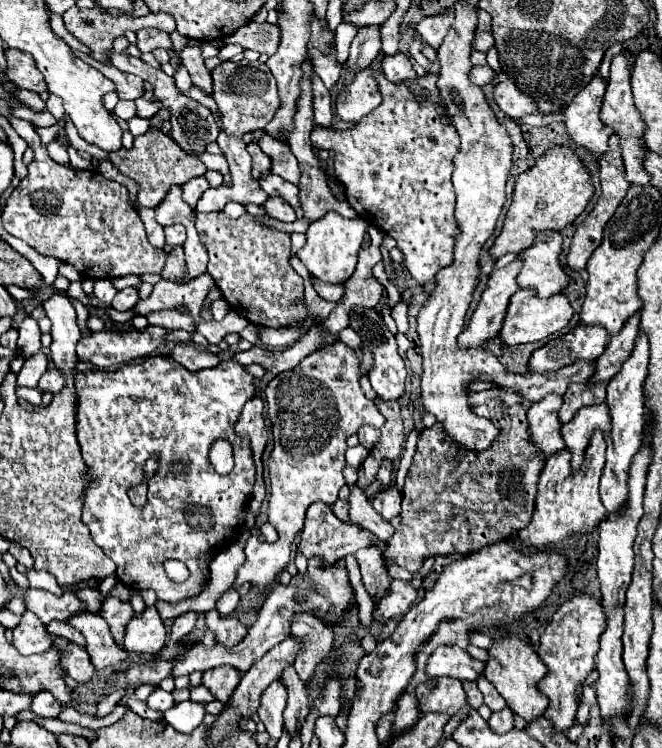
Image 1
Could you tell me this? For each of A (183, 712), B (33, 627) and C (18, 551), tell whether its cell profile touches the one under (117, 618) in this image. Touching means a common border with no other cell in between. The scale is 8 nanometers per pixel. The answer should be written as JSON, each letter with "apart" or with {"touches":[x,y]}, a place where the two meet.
{"A":"apart","B":"apart","C":"apart"}

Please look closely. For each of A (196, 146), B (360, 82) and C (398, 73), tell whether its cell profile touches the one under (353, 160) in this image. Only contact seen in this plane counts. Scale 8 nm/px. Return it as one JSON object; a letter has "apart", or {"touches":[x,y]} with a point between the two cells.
{"A":"apart","B":{"touches":[380,95]},"C":{"touches":[395,83]}}

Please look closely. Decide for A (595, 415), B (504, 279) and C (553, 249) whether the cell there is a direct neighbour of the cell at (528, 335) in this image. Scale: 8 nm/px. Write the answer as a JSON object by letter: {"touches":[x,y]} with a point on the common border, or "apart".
{"A":"apart","B":{"touches":[507,309]},"C":{"touches":[538,294]}}

